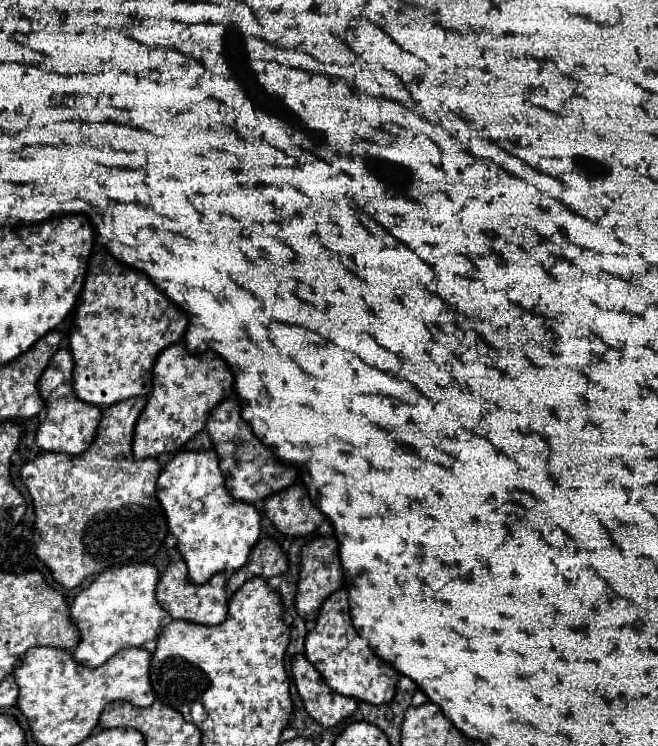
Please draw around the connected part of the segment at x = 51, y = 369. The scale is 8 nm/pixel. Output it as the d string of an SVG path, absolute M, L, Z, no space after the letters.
M68 348L58 350L48 368L44 370L40 382L40 396L44 398L46 404L46 414L44 420L40 422L38 434L36 434L36 444L42 450L50 452L64 452L70 456L78 456L84 450L88 450L90 442L96 438L98 424L102 418L102 410L96 406L86 406L88 402L80 402L72 390L72 352Z

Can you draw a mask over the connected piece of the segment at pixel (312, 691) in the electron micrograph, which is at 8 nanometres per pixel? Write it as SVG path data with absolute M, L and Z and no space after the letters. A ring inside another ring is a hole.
M296 654L292 658L292 676L302 696L306 712L324 728L332 728L344 718L356 712L358 702L344 694L334 692L322 678L322 674L304 658L304 654Z

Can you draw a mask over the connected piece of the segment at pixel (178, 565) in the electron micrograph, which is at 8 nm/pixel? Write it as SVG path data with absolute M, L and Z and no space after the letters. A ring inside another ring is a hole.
M172 562L164 576L158 582L158 590L156 590L156 598L158 604L164 606L164 610L168 610L168 614L172 618L180 618L180 620L190 620L196 624L204 624L204 626L214 626L214 624L222 624L226 620L228 614L228 590L226 590L226 574L218 572L214 574L206 584L194 584L188 580L188 570L186 564L180 562Z

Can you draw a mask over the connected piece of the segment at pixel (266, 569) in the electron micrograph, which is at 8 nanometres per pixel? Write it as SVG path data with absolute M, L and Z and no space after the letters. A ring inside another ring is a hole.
M262 538L254 546L248 562L240 570L232 572L232 576L228 578L228 590L236 592L246 580L254 576L272 578L284 574L286 570L288 570L288 556L282 550L280 542L276 538Z

